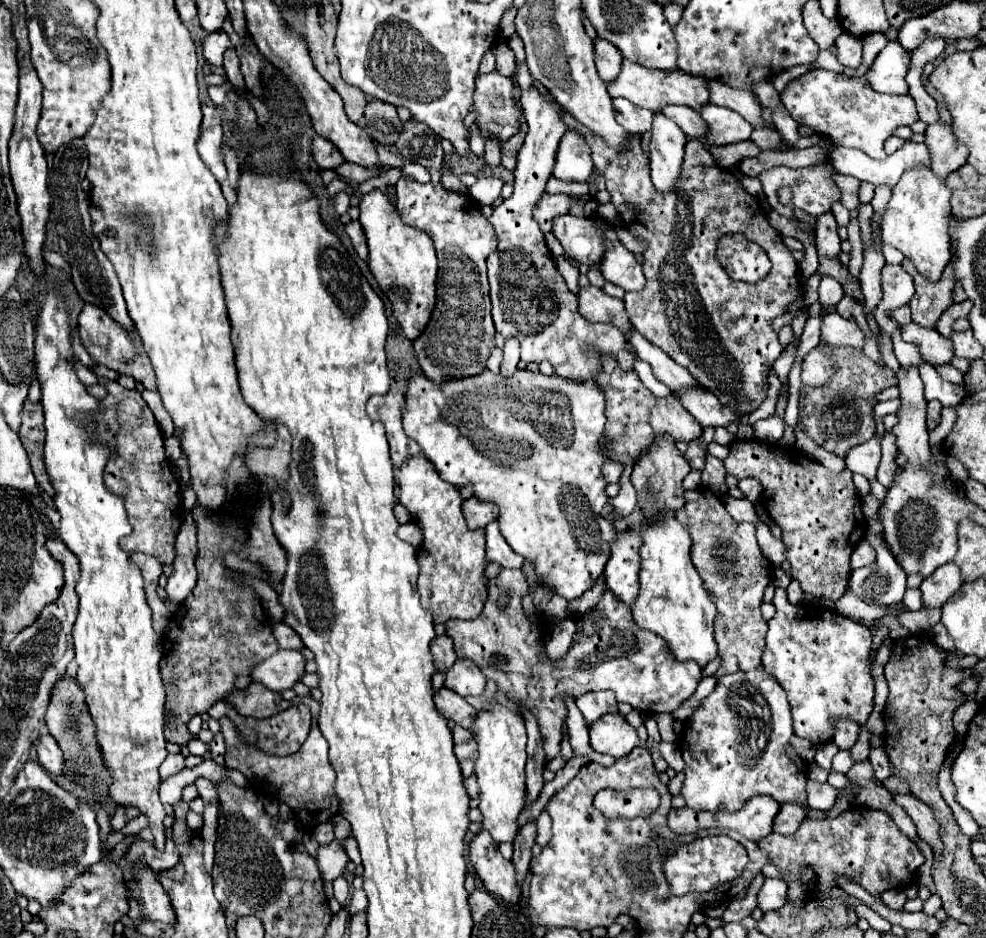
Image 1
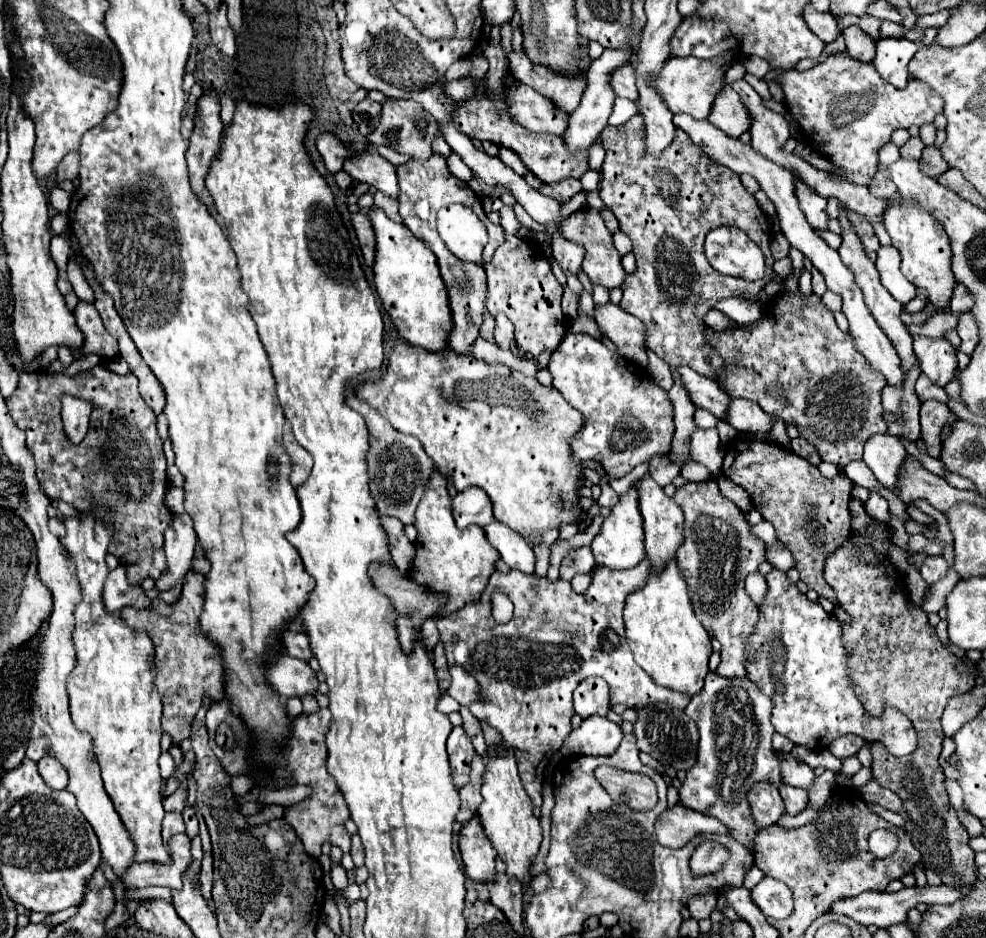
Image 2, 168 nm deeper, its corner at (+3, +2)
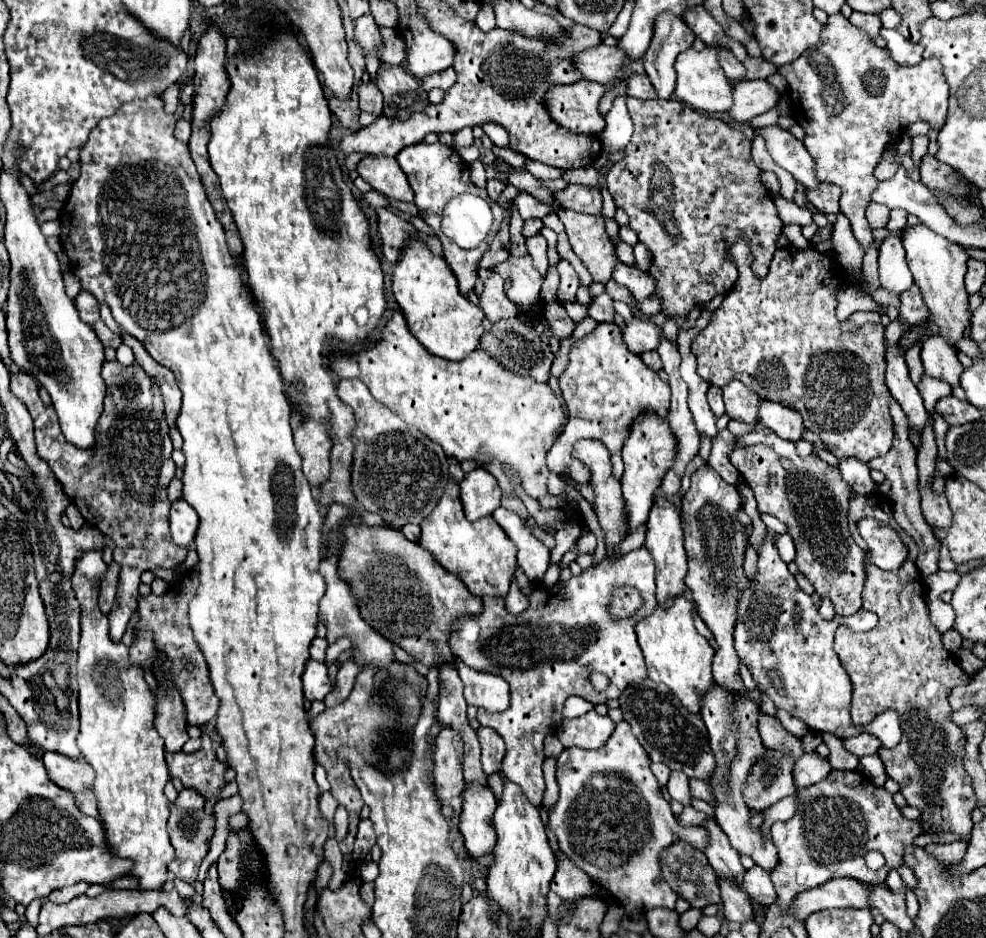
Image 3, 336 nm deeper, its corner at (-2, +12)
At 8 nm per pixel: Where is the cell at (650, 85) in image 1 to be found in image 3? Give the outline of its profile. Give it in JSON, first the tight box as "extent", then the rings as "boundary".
{"extent":[674,46,732,112],"boundary":[[[706,46],[704,50],[688,48],[676,58],[676,72],[678,82],[674,96],[676,100],[700,110],[700,112],[726,112],[732,106],[732,84],[728,82],[726,74],[722,72],[722,66],[718,64],[718,52],[716,48]]]}

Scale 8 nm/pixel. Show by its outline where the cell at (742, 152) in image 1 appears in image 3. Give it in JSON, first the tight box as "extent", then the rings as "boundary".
{"extent":[750,106,778,129],"boundary":[[[775,106],[772,110],[769,110],[768,112],[754,118],[750,124],[753,129],[760,129],[765,126],[777,124],[778,119],[778,107]]]}

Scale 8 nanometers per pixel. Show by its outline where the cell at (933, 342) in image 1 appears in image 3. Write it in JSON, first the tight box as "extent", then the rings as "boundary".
{"extent":[922,336,964,386],"boundary":[[[926,336],[922,338],[922,364],[924,374],[944,380],[950,386],[956,386],[960,382],[960,374],[964,366],[958,360],[958,352],[954,346],[946,344],[942,336]]]}

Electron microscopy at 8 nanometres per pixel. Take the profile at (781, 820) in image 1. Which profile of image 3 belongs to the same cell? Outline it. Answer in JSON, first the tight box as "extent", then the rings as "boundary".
{"extent":[794,752,830,788],"boundary":[[[808,752],[804,754],[796,764],[794,764],[794,784],[798,788],[808,788],[812,784],[818,784],[820,780],[824,780],[830,772],[830,764],[828,760],[822,760],[818,758],[814,752]]]}

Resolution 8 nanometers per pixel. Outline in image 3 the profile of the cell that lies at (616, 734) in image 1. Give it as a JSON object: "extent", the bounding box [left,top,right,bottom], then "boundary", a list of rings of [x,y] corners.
{"extent":[556,710,616,750],"boundary":[[[590,710],[580,718],[564,720],[562,726],[558,728],[556,736],[566,748],[578,746],[578,748],[596,750],[606,744],[606,740],[612,736],[614,728],[616,728],[616,724],[612,722],[610,716],[600,716],[596,710]]]}

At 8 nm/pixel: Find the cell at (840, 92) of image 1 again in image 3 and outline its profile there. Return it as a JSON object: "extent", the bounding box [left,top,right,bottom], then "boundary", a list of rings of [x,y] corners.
{"extent":[778,14,950,252],"boundary":[[[834,14],[824,26],[820,44],[816,48],[806,50],[798,60],[778,68],[778,72],[786,78],[790,86],[792,116],[798,120],[798,124],[802,124],[806,132],[804,146],[808,148],[810,156],[816,162],[818,178],[822,182],[830,182],[842,188],[840,212],[850,220],[856,240],[860,242],[864,252],[868,252],[874,246],[874,236],[868,220],[864,218],[864,210],[870,202],[870,194],[878,186],[878,180],[874,178],[874,168],[882,158],[882,152],[886,144],[892,140],[892,136],[902,128],[906,128],[908,124],[918,120],[924,120],[930,126],[944,124],[948,114],[950,88],[944,80],[942,64],[936,58],[928,58],[910,68],[898,66],[890,58],[886,48],[874,46],[870,36],[866,36],[866,32],[852,26],[848,18],[844,18],[842,14]]]}

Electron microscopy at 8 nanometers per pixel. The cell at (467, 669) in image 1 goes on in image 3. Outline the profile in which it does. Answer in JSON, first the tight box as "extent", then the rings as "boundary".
{"extent":[456,660,510,712],"boundary":[[[456,660],[456,668],[464,682],[464,698],[468,704],[490,712],[502,712],[508,708],[510,692],[506,680],[488,672],[478,672],[462,664],[462,660]]]}

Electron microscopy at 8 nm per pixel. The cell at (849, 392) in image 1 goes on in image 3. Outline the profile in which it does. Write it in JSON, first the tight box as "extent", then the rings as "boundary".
{"extent":[692,248,894,462],"boundary":[[[782,248],[776,250],[768,276],[758,280],[750,272],[750,266],[740,260],[734,288],[726,294],[710,324],[694,338],[692,352],[698,358],[698,374],[706,382],[726,386],[730,380],[740,380],[762,396],[762,400],[780,402],[802,414],[806,412],[814,418],[814,428],[808,430],[816,432],[836,458],[854,456],[862,462],[870,462],[872,458],[884,456],[894,440],[894,424],[890,416],[892,396],[884,382],[884,326],[864,324],[858,334],[846,334],[840,330],[840,322],[836,320],[836,290],[846,276],[842,276],[840,266],[836,266],[834,260],[812,248]]]}

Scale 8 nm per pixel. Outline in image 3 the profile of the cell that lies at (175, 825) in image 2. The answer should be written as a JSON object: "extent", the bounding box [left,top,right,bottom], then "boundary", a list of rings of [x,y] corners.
{"extent":[174,788,204,810],"boundary":[[[184,788],[184,790],[178,794],[174,806],[176,806],[176,808],[190,808],[190,810],[202,808],[202,806],[204,806],[204,798],[202,798],[198,792]]]}

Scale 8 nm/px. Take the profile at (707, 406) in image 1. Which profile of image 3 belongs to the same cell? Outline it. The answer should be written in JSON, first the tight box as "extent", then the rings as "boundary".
{"extent":[758,400,804,442],"boundary":[[[762,400],[758,404],[758,416],[760,416],[760,424],[774,430],[778,436],[792,442],[802,438],[802,430],[804,430],[802,416],[798,416],[798,412],[794,412],[792,408],[778,402]]]}

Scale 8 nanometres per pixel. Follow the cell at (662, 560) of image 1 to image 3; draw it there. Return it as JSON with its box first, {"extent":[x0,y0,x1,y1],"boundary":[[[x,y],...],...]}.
{"extent":[636,596,714,714],"boundary":[[[676,596],[670,608],[656,606],[650,616],[642,618],[636,624],[636,634],[646,658],[650,680],[666,684],[690,712],[698,714],[700,698],[714,682],[710,668],[714,650],[708,640],[700,636],[694,628],[694,602],[686,596]]]}

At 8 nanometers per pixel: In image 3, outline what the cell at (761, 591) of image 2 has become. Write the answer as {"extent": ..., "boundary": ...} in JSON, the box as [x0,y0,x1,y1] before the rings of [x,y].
{"extent":[744,544,758,580],"boundary":[[[750,544],[746,546],[746,554],[744,558],[744,572],[750,580],[754,580],[756,572],[758,572],[758,554],[754,552],[754,548]]]}

